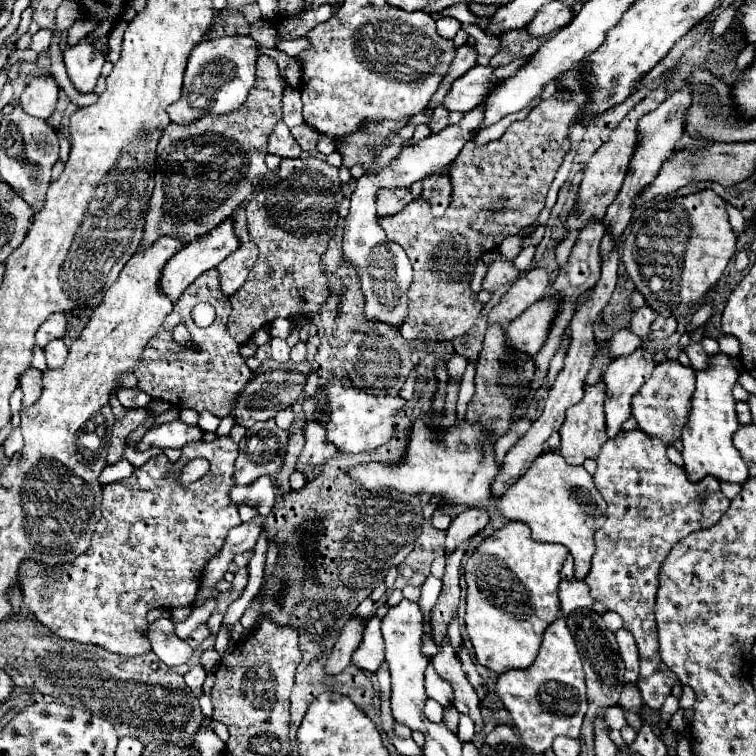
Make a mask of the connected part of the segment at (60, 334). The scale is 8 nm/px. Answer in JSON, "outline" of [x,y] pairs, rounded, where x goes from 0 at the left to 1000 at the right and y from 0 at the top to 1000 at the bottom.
{"outline":[[[67,414],[62,419],[62,425],[46,440],[46,448],[49,448],[49,456],[57,462],[57,459],[62,459],[65,451],[83,448],[86,443],[89,443],[89,419],[86,419],[86,414]]]}

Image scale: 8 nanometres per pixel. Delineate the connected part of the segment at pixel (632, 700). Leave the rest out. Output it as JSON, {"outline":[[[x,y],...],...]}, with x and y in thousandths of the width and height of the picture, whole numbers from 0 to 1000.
{"outline":[[[827,906],[824,914],[821,914],[821,925],[819,925],[819,935],[824,940],[837,940],[837,943],[845,943],[848,935],[851,935],[851,925],[845,919],[845,911],[840,906]]]}

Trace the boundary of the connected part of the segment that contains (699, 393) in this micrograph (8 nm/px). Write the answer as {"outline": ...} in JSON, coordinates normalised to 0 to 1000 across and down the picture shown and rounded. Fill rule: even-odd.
{"outline":[[[962,470],[940,472],[940,485],[935,491],[922,491],[922,515],[914,528],[914,549],[901,578],[906,626],[917,639],[925,639],[935,628],[943,628],[954,639],[983,639],[991,631],[988,615],[970,589],[970,573],[978,567],[978,557],[967,512],[975,501],[978,493],[970,483],[970,475]]]}

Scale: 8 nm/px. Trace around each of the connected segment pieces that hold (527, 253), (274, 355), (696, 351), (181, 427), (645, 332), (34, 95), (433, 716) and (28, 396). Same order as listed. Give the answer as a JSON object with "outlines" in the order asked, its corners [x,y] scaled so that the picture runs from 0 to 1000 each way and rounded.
{"outlines":[[[[705,324],[694,327],[694,329],[687,335],[687,340],[681,343],[681,353],[687,353],[689,361],[697,358],[700,351],[702,351],[702,345],[705,345],[705,337],[708,337],[708,327],[705,327]]],[[[366,446],[358,448],[358,475],[364,475],[366,480],[380,480],[382,478],[382,467],[385,467],[385,462],[382,462],[380,451],[366,448]]],[[[922,454],[911,456],[911,459],[906,462],[906,467],[909,467],[917,488],[935,488],[935,485],[938,485],[938,470],[935,470],[933,462],[927,459],[927,454],[925,454],[925,456],[922,456]]],[[[226,557],[226,560],[218,560],[218,562],[197,567],[184,581],[184,586],[179,589],[179,594],[181,597],[192,597],[197,591],[210,591],[210,594],[229,591],[229,594],[239,594],[245,586],[263,583],[263,581],[269,581],[269,570],[263,565],[245,562],[242,557]]],[[[861,406],[843,409],[843,411],[837,414],[837,422],[835,422],[835,438],[837,438],[843,446],[848,446],[851,451],[856,451],[856,448],[858,448],[858,433],[861,433],[861,427],[866,425],[866,419],[869,419],[869,414],[866,414]]],[[[49,102],[44,104],[25,128],[25,142],[49,157],[62,160],[73,147],[75,136],[75,110],[70,102]]],[[[565,925],[565,930],[562,930],[562,948],[575,954],[575,956],[583,956],[586,954],[586,935],[578,927]]],[[[38,485],[36,493],[30,496],[28,501],[28,517],[30,517],[30,536],[33,538],[41,538],[52,525],[54,525],[54,517],[57,517],[57,493],[46,485]]]]}

